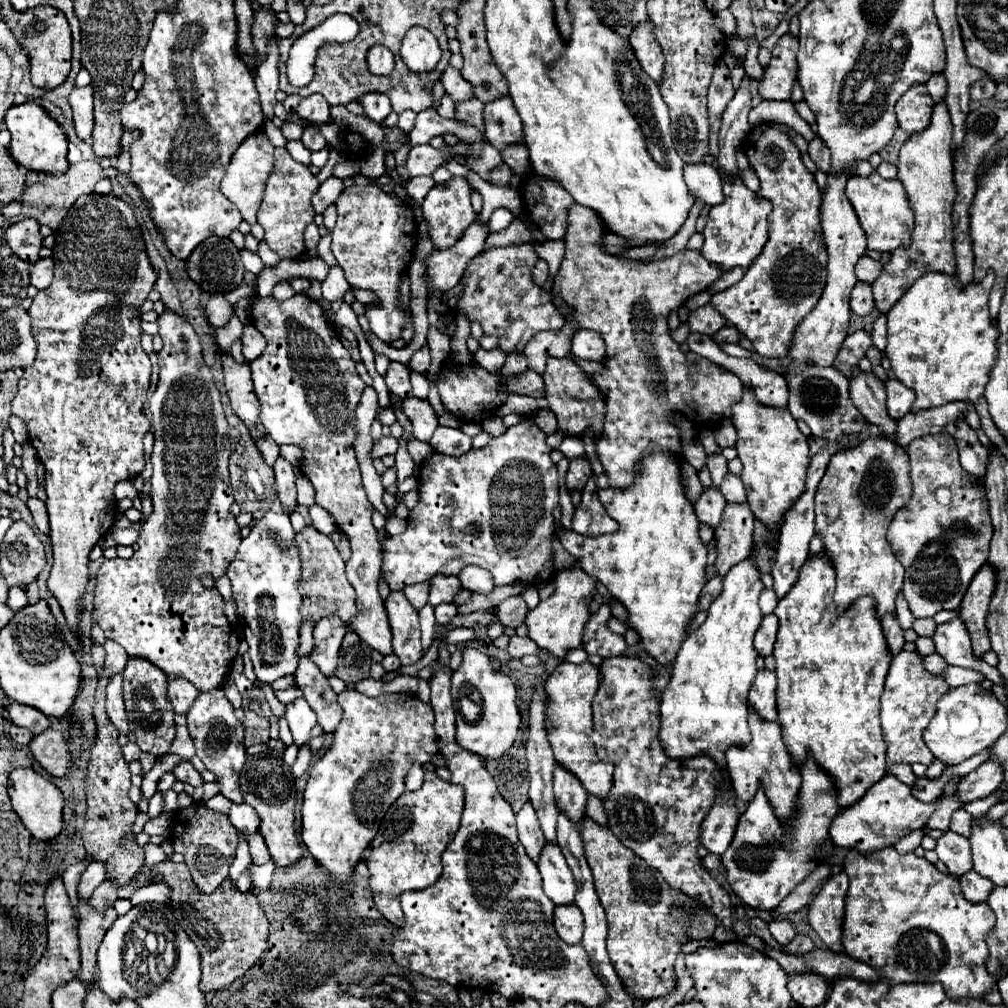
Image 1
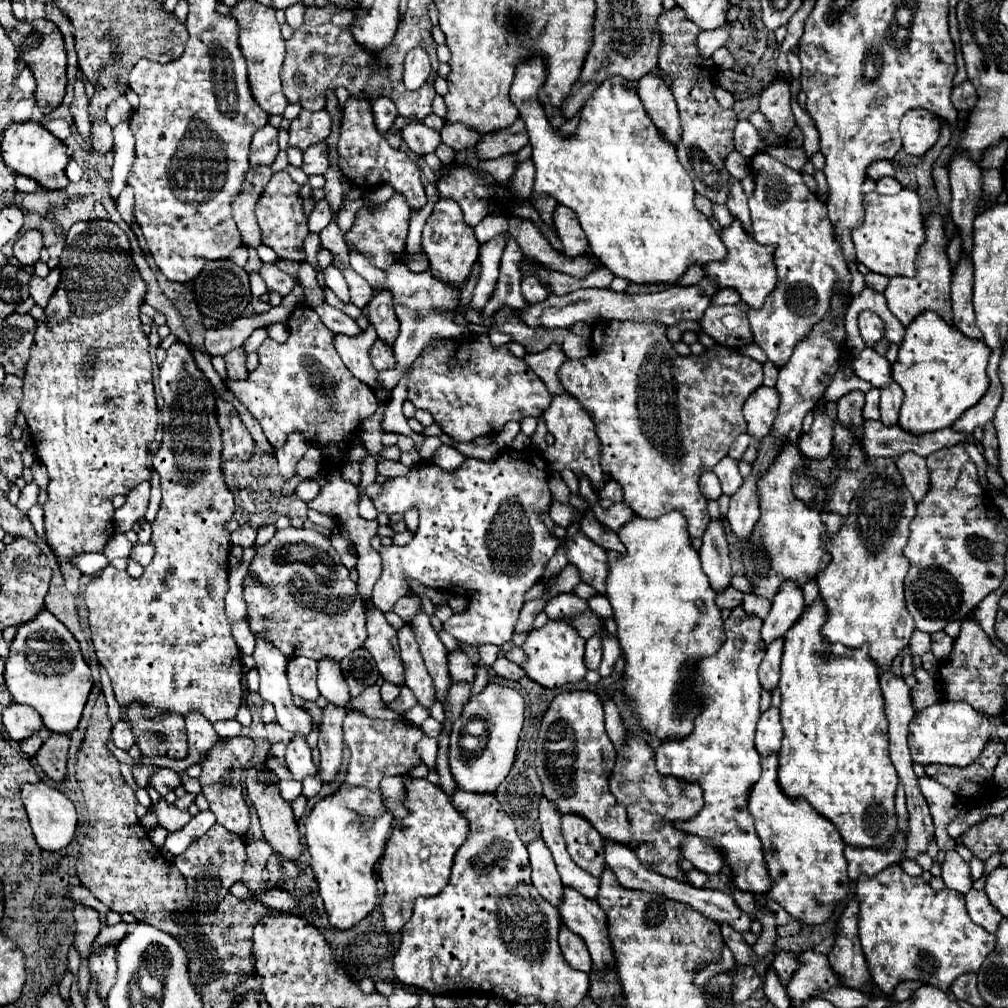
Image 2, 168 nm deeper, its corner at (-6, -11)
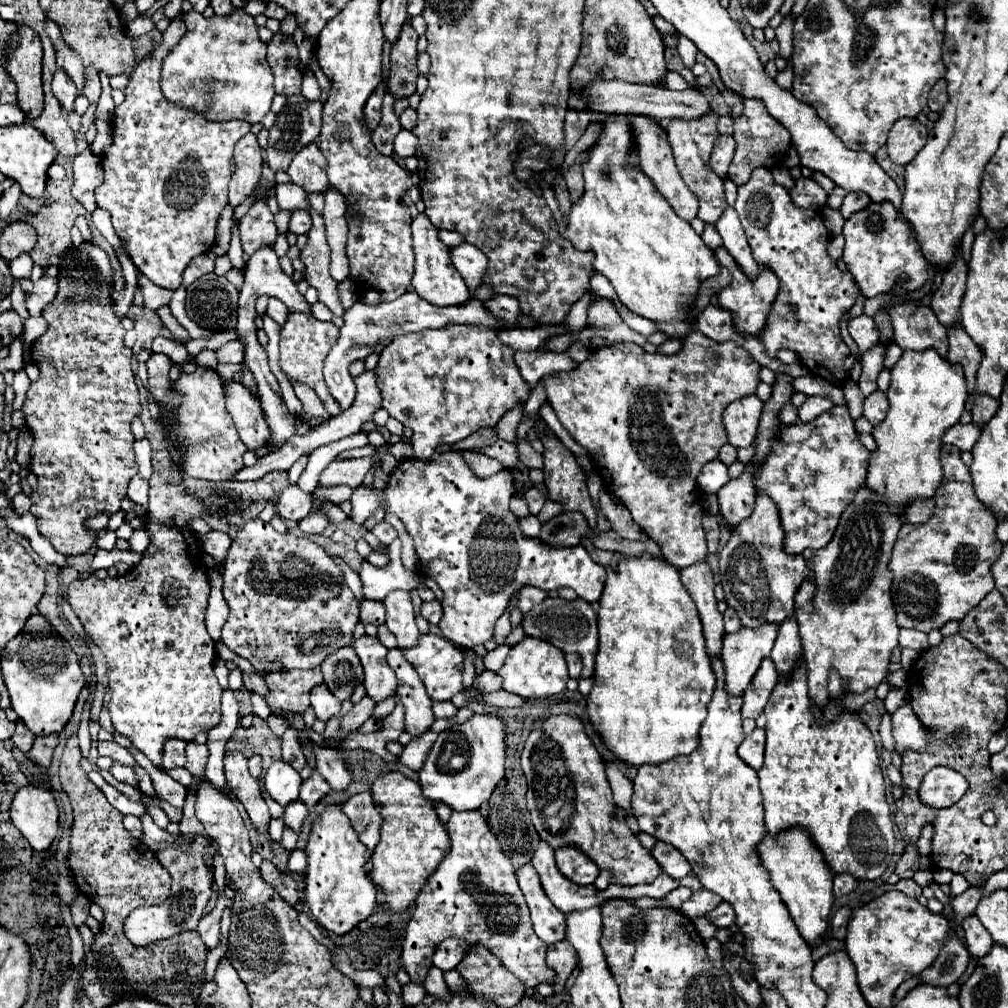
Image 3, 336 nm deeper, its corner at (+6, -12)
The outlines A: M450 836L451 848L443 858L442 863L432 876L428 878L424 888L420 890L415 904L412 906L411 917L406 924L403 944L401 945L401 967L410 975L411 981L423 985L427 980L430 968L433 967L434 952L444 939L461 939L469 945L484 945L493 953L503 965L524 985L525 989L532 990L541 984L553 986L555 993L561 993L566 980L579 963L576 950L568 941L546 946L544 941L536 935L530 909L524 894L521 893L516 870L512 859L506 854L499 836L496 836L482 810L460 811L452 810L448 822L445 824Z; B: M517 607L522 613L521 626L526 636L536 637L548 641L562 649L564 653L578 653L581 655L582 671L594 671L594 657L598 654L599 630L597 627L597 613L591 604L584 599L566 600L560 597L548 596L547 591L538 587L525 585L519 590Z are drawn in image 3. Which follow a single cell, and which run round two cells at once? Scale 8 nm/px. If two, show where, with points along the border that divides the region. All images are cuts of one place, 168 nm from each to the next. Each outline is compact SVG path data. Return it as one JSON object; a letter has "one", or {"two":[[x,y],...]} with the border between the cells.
{"A":{"two":[[546,946],[545,962],[556,974],[554,985]]},"B":{"two":[[548,596],[535,605],[523,616]]}}

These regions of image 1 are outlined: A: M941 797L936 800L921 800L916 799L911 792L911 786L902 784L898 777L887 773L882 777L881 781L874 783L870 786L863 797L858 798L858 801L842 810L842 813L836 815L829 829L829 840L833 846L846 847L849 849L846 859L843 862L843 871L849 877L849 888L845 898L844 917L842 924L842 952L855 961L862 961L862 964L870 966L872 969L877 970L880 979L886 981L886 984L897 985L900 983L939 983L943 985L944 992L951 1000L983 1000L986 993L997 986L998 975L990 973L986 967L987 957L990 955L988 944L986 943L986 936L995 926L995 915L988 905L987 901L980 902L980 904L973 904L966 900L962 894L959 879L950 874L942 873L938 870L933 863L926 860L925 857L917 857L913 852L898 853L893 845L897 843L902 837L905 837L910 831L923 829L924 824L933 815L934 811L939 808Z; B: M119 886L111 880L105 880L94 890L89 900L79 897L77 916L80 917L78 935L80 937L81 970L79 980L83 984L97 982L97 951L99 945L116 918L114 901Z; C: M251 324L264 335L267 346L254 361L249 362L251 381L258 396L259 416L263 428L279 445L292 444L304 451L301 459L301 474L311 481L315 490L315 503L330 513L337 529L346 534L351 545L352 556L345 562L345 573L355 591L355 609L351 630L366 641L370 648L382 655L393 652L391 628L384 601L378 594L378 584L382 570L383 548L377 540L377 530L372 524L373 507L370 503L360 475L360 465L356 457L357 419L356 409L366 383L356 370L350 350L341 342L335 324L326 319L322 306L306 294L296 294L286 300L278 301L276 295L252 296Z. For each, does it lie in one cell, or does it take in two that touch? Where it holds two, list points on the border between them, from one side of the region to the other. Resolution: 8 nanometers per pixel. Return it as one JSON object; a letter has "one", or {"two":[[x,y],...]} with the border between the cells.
{"A":{"two":[[892,846],[884,846],[866,853],[855,848],[849,849]]},"B":{"two":[[89,899],[99,910],[102,910],[108,904],[112,906]]},"C":"one"}

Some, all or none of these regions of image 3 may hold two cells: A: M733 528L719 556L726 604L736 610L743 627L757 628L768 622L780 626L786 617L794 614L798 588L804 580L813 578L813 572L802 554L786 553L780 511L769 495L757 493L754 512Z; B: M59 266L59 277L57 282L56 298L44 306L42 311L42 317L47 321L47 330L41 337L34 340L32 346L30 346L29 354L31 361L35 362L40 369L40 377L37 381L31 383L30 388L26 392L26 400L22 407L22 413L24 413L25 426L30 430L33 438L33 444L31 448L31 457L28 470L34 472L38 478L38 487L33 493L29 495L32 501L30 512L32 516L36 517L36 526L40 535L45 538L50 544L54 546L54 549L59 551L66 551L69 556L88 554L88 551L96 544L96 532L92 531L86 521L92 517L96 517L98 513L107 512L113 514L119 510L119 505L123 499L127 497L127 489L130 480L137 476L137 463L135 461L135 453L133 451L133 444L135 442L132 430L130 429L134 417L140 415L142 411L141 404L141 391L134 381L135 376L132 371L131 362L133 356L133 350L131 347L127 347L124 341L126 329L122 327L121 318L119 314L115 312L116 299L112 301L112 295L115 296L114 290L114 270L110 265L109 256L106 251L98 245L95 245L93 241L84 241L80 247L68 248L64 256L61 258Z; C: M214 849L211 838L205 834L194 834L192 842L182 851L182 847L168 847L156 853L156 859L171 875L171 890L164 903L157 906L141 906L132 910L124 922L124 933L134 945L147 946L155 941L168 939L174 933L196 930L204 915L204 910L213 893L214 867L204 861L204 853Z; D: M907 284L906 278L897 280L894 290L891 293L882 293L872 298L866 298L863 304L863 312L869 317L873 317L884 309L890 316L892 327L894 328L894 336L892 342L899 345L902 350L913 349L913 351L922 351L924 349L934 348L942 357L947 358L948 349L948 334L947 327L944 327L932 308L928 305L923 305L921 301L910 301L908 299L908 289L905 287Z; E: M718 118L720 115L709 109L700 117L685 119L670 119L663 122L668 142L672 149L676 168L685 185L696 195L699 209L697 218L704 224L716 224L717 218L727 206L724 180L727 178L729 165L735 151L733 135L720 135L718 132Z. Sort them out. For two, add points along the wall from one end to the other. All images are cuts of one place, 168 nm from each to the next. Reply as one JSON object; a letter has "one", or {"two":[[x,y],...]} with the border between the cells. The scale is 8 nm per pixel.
{"A":"one","B":"one","C":"one","D":"one","E":{"two":[[721,135],[712,149],[709,164],[723,180]]}}

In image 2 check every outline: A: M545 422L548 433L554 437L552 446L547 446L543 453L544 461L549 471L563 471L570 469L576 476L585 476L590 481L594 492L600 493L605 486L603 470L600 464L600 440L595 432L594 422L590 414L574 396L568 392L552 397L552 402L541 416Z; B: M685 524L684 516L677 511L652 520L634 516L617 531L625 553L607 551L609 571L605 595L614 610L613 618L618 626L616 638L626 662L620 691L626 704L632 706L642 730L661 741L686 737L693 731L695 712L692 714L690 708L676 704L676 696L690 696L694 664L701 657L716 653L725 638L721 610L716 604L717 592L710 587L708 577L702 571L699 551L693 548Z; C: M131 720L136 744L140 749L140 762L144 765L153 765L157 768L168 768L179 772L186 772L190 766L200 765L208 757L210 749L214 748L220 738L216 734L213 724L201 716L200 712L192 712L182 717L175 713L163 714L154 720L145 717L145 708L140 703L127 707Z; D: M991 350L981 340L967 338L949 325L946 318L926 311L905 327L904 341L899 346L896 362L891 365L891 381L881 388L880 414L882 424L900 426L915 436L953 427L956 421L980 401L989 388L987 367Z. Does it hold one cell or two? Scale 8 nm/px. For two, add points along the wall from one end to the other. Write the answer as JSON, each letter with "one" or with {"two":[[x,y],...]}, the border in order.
{"A":"one","B":"one","C":{"two":[[185,717],[187,751],[183,758],[141,755]]},"D":{"two":[[891,379],[903,391],[897,425]]}}

